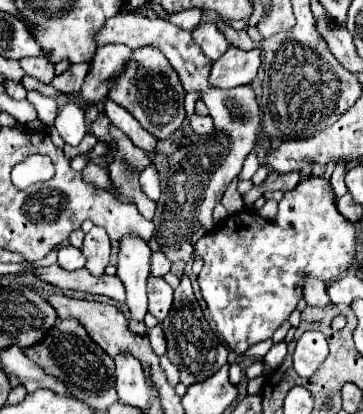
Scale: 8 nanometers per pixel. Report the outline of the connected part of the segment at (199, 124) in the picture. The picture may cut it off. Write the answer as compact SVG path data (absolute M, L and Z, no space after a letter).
M192 114L190 116L190 126L196 134L210 134L214 130L214 124L210 120L210 116L198 116L198 114Z

